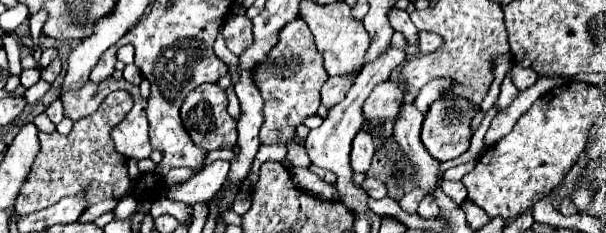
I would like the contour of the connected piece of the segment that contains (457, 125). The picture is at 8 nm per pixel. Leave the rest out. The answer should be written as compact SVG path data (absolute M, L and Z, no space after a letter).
M434 102L424 116L422 144L438 162L458 158L470 146L470 118L472 110L468 106L440 106L440 102Z

